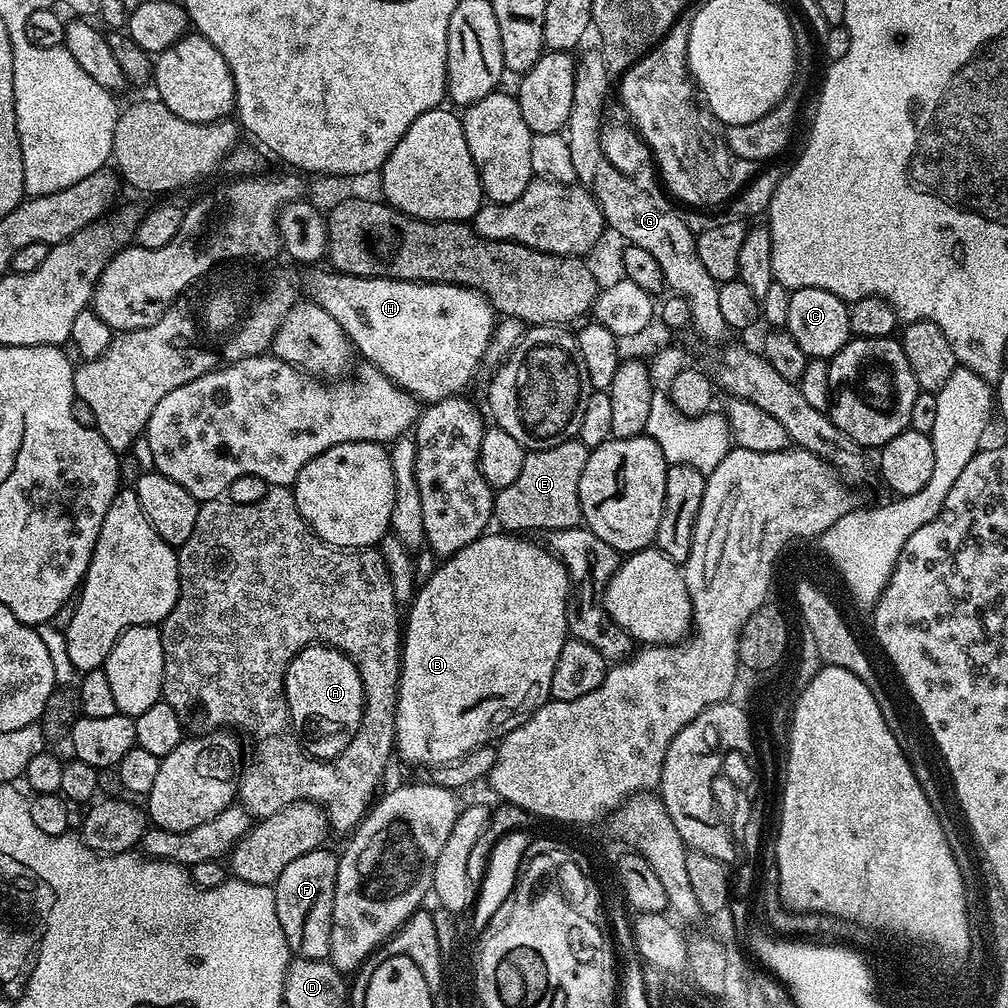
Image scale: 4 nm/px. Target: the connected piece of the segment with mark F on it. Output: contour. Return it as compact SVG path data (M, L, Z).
M321 846L294 858L274 885L274 906L278 906L278 922L282 922L282 934L286 934L288 949L293 957L302 960L328 960L330 954L330 926L334 914L334 886L340 865L337 853L327 852Z

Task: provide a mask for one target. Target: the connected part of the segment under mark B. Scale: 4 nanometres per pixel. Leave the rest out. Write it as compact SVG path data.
M499 534L479 536L474 542L462 546L452 556L443 561L444 564L428 581L415 589L414 595L407 605L407 614L402 620L402 643L400 645L400 681L396 691L396 743L394 752L405 765L449 764L476 748L482 748L499 741L510 730L514 730L522 722L526 722L531 713L547 704L552 694L554 666L558 666L558 654L562 654L562 646L570 639L568 630L568 569L563 560L552 555L547 547L539 548L531 544L531 539L521 538L516 534Z

